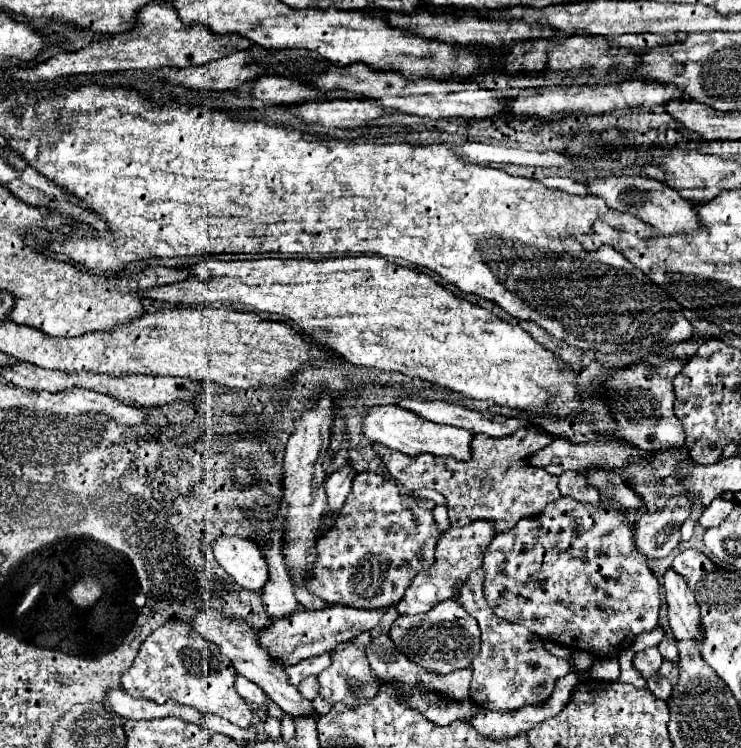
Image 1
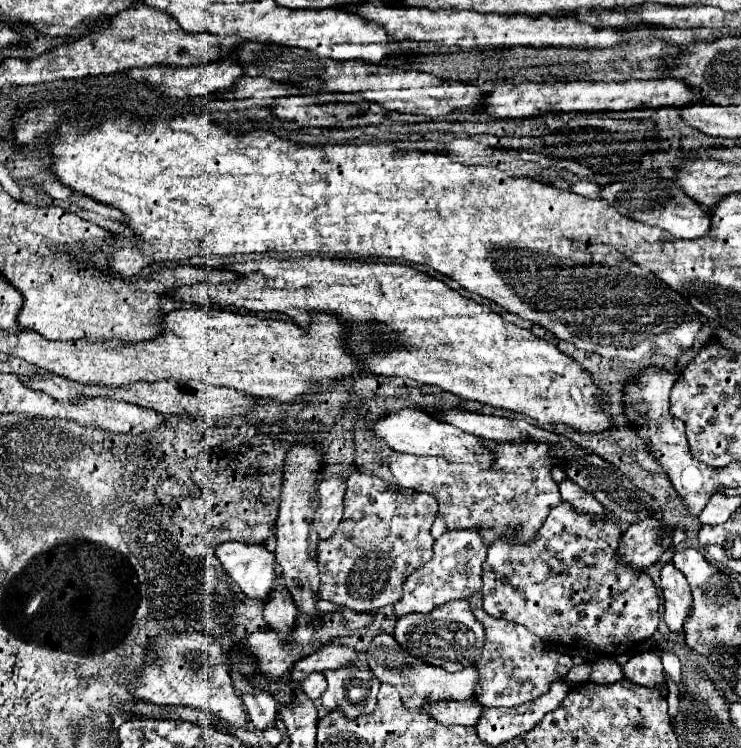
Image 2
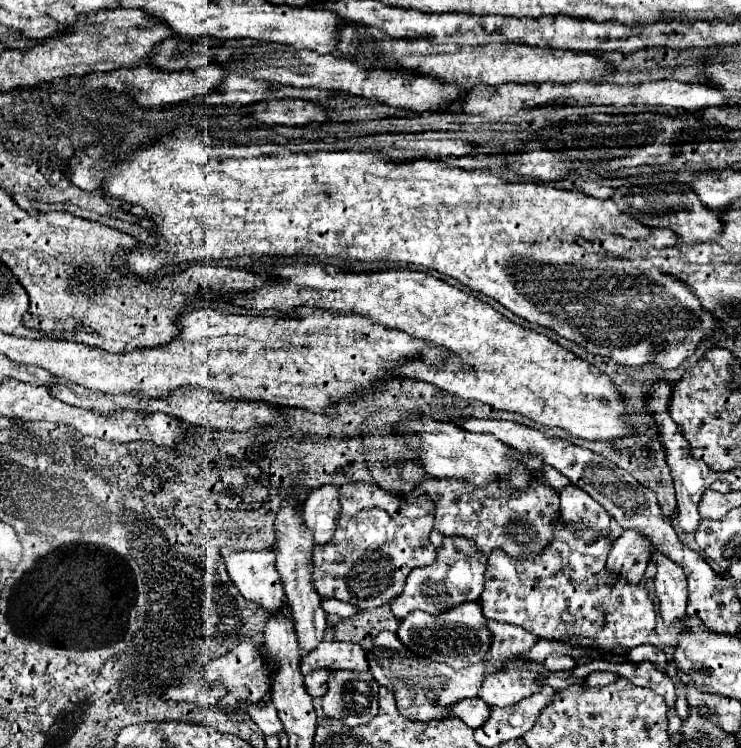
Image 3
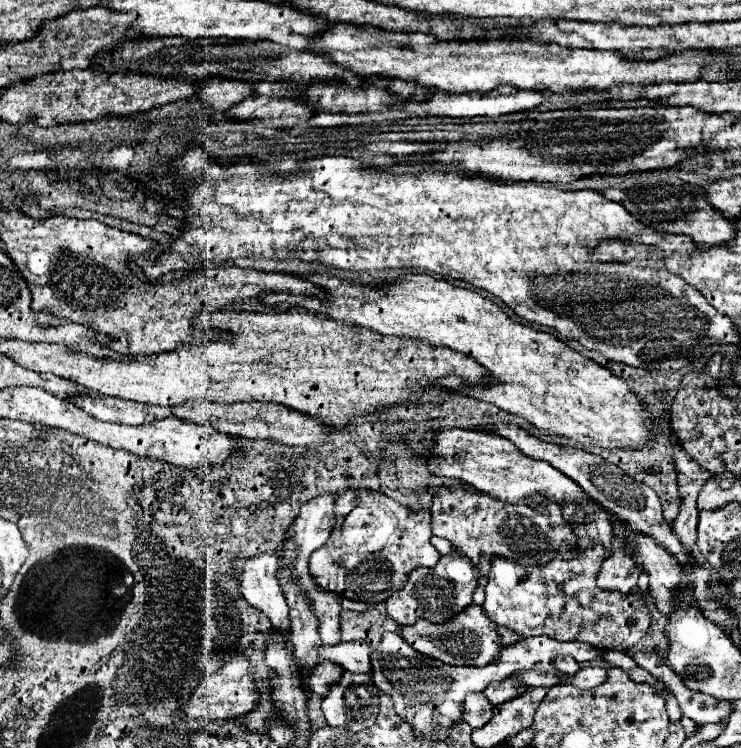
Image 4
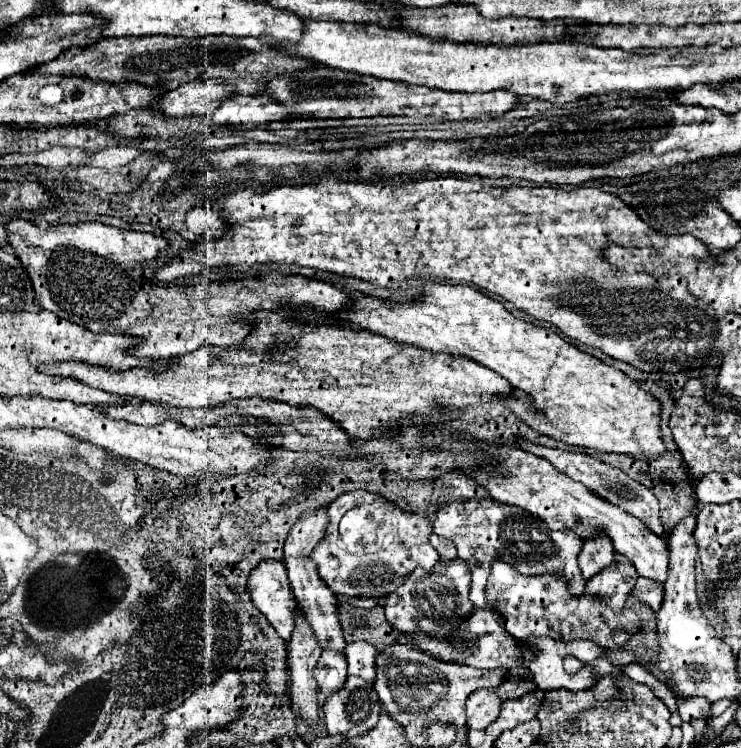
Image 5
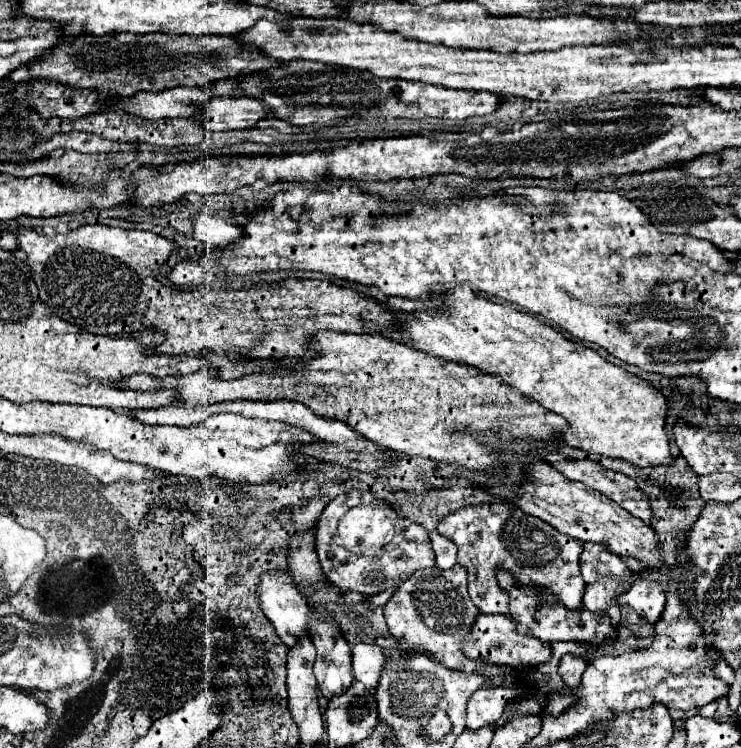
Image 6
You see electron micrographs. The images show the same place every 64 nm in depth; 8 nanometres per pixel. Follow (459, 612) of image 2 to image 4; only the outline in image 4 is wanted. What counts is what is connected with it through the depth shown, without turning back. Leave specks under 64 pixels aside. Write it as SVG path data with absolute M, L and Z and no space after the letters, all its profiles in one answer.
M470 604L454 618L444 624L432 624L424 618L418 618L414 624L408 624L400 630L400 636L422 656L440 660L450 666L486 666L500 654L500 636L496 636L496 628L492 628L492 620L484 616L482 606Z

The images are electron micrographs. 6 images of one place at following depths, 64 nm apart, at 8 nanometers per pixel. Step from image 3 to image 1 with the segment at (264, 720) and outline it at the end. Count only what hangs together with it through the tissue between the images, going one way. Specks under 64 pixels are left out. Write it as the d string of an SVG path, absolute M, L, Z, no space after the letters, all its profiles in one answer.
M238 676L238 678L236 678L236 690L238 690L238 694L240 694L248 704L252 704L254 710L258 708L260 714L266 714L266 694L264 694L264 690L262 690L258 684L250 682L250 680L244 678L244 676Z

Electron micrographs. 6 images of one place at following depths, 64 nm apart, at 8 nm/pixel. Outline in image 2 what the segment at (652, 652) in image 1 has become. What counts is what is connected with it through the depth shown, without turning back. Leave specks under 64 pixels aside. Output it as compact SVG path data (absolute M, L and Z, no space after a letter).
M652 652L634 654L628 660L628 664L622 666L622 672L624 672L624 676L628 680L632 680L632 682L636 682L640 686L656 688L656 684L666 684L660 656L656 656Z

